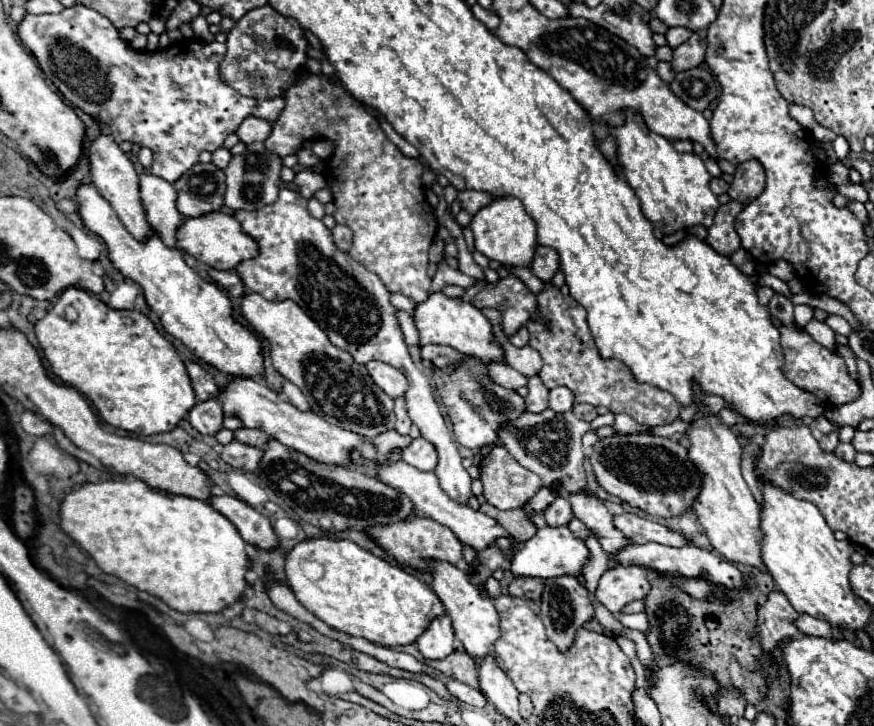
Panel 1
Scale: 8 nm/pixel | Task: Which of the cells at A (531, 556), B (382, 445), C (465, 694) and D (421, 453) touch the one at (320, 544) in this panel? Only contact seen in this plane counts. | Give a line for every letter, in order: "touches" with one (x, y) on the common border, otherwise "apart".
A: apart
B: apart
C: apart
D: apart

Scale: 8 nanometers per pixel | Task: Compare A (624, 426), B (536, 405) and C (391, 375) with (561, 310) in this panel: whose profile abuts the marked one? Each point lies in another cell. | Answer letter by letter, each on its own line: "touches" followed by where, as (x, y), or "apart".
A: touches (633, 419)
B: touches (542, 382)
C: apart

